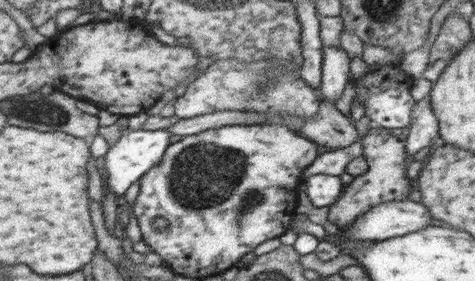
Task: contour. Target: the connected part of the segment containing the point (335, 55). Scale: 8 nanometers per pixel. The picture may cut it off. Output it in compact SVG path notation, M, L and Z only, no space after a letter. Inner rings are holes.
M323 46L323 64L321 71L321 100L332 102L341 98L346 86L350 84L349 64L351 59L342 48Z

